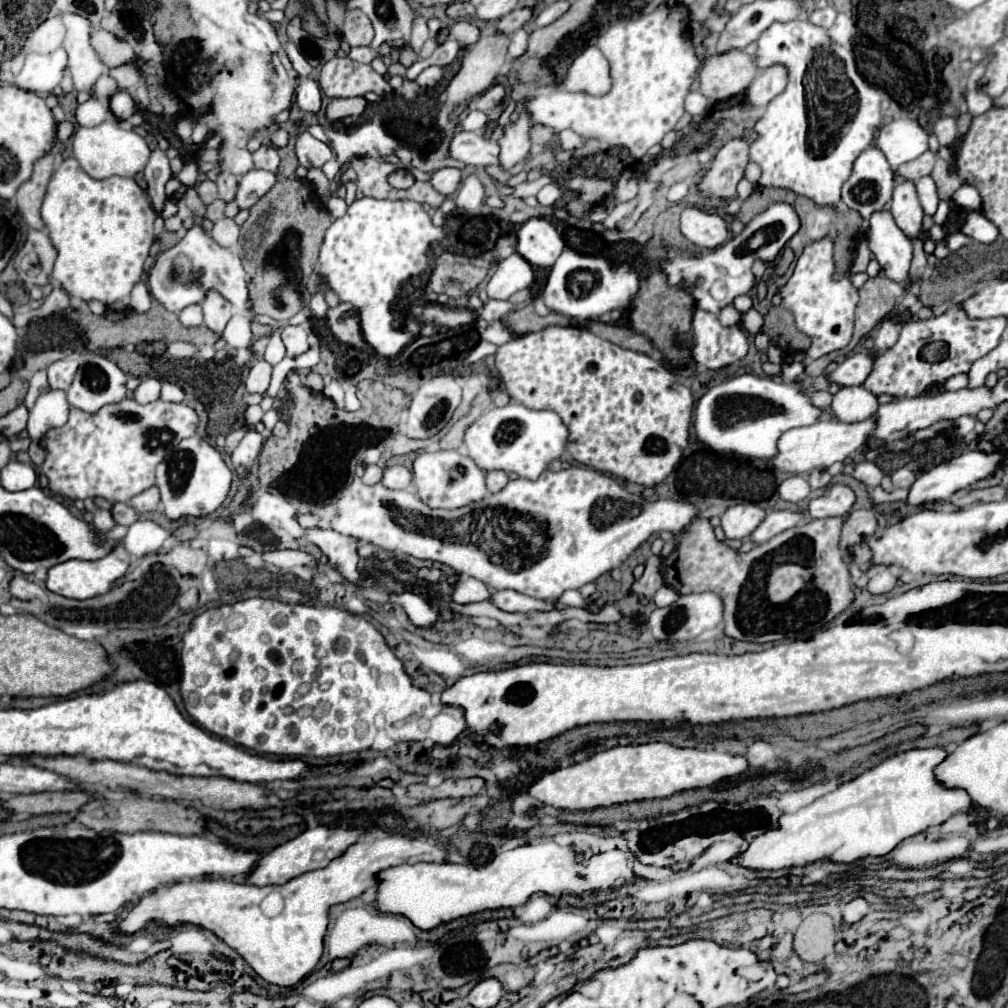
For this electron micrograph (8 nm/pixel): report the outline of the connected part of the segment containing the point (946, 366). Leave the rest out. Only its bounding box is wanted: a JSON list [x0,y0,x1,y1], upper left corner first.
[863,303,1007,397]

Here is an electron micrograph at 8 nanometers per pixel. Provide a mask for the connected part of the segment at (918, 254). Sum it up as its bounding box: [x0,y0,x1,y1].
[909,239,927,281]

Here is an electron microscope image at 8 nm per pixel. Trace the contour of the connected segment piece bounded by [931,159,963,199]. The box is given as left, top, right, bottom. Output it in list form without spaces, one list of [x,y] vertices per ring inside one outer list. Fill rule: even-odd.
[[[937,159],[931,177],[933,177],[935,185],[937,185],[939,199],[951,199],[953,191],[957,191],[963,185],[963,181],[959,179],[959,175],[957,173],[951,173],[949,171],[949,163],[943,161],[943,159]]]

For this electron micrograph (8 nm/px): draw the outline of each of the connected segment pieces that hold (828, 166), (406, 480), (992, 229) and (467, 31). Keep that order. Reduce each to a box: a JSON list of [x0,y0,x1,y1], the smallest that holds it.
[[751,21,881,205],[381,465,413,489],[961,211,999,245],[451,21,479,47]]

